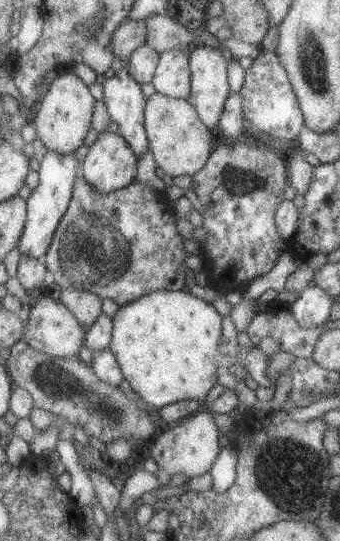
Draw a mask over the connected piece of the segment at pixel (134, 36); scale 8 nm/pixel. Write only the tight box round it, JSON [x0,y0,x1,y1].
[106,20,147,65]

